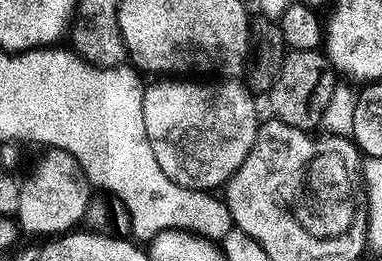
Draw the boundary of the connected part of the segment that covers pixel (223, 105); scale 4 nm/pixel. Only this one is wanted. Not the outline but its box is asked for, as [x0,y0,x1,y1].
[142,78,260,192]

